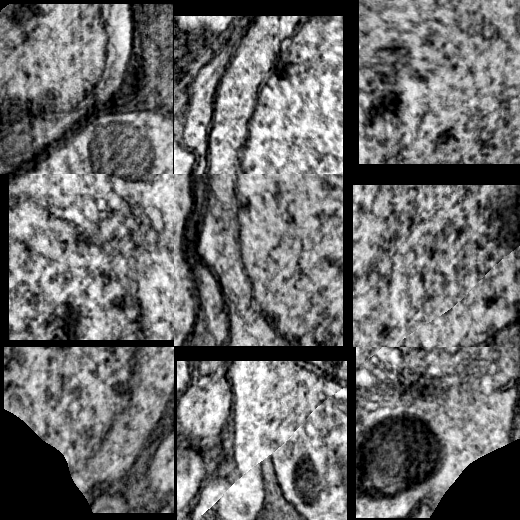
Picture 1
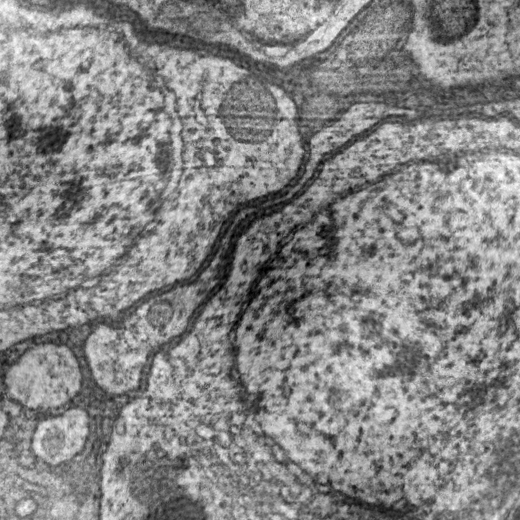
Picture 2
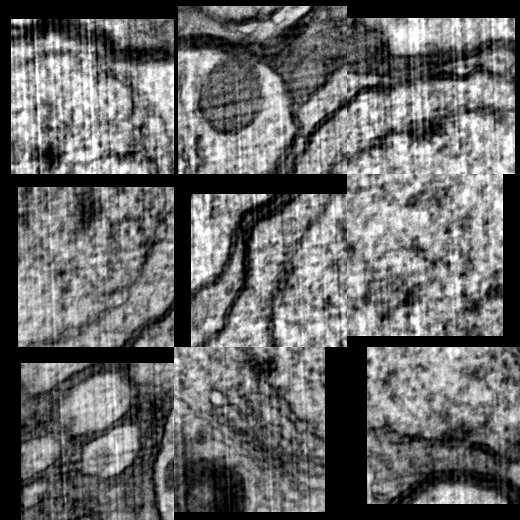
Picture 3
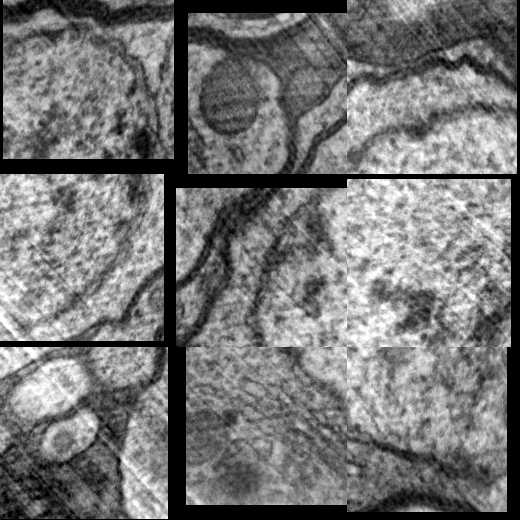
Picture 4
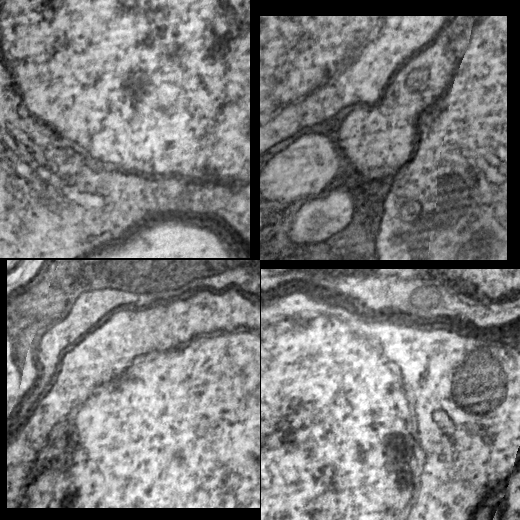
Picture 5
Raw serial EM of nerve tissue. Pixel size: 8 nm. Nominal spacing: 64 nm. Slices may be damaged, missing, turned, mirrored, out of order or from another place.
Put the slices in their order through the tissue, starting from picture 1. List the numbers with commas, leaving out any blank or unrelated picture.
1, 3, 2, 4, 5

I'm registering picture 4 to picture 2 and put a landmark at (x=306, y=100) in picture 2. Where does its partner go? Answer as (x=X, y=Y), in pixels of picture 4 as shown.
(x=294, y=74)

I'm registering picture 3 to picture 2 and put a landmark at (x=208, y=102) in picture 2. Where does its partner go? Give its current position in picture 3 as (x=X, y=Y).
(x=186, y=98)

